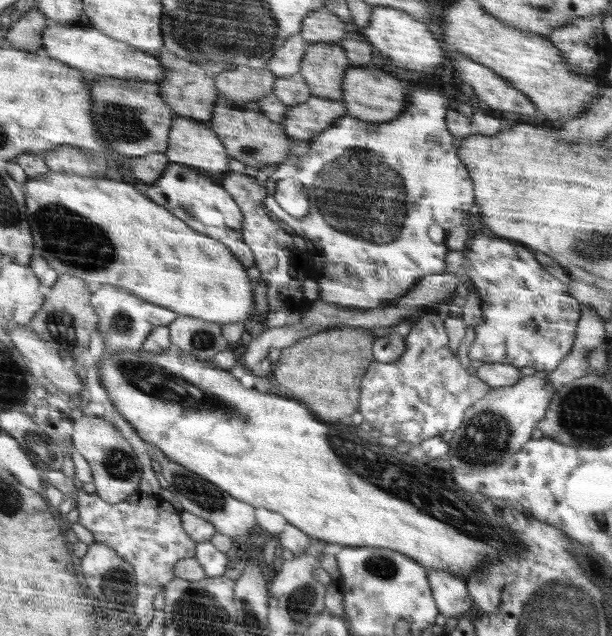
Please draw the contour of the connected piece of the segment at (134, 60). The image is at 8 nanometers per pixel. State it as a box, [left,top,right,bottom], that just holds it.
[42,22,166,83]

